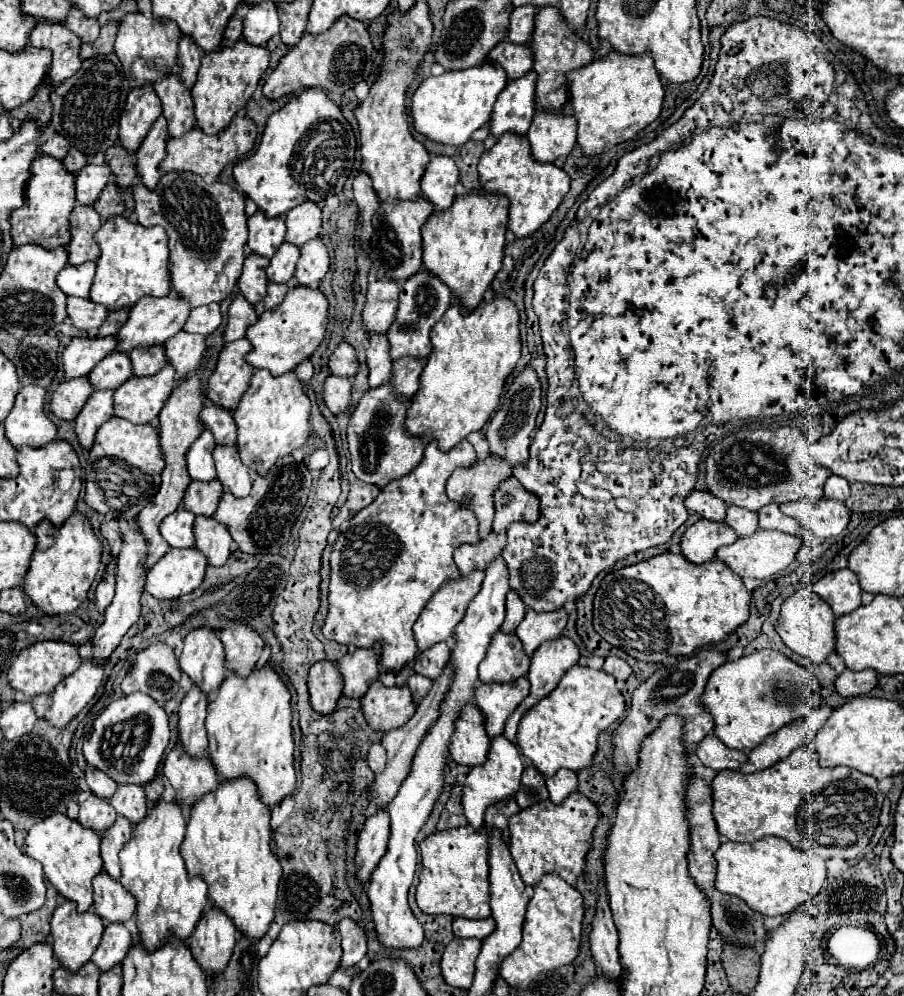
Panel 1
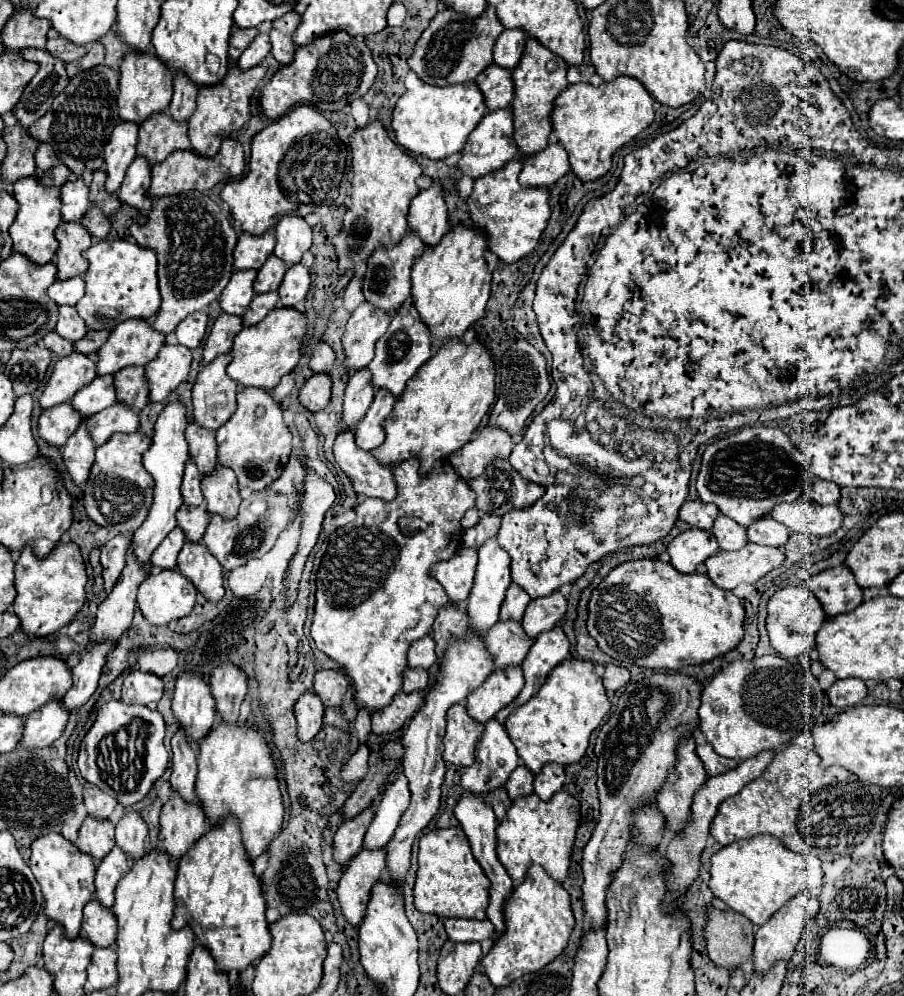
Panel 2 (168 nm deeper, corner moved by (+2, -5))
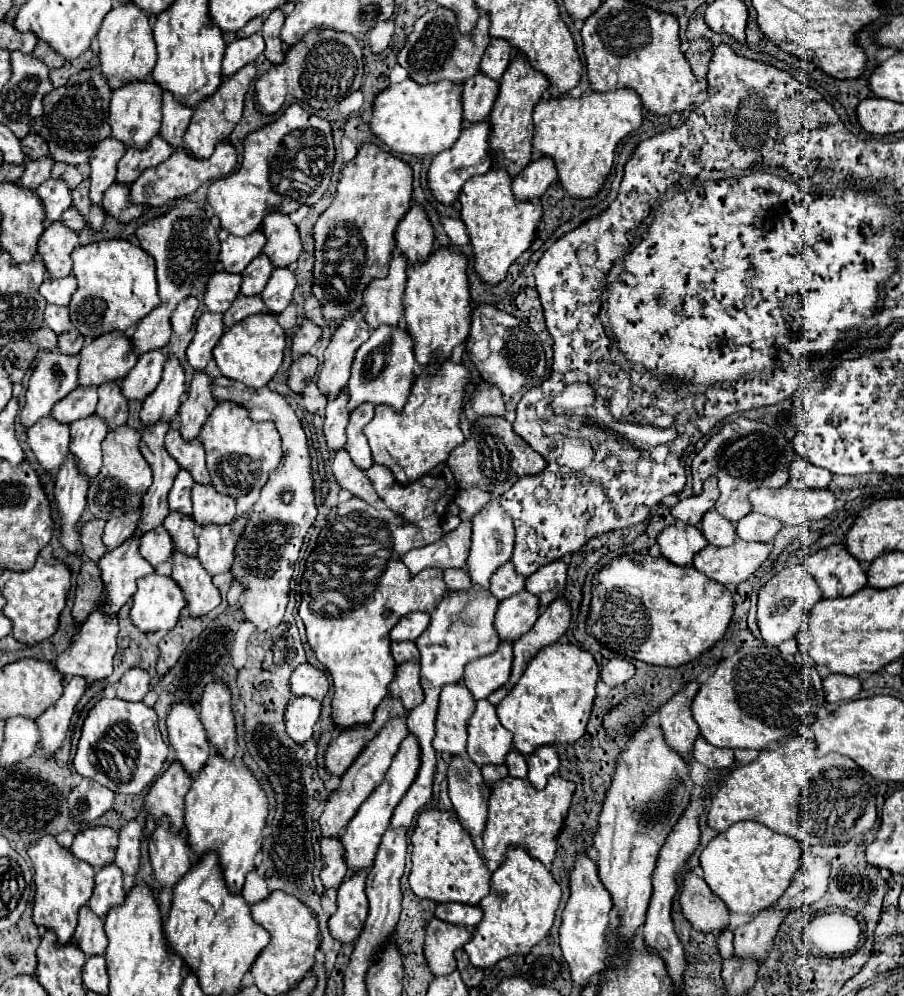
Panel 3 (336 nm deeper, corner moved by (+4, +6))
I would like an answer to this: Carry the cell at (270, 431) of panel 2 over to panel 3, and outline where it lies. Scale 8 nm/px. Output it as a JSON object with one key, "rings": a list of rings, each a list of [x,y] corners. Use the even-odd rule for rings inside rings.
{"rings":[[[219,402],[201,426],[201,442],[207,454],[211,486],[219,494],[239,498],[251,490],[261,490],[269,472],[281,462],[281,438],[273,422],[253,422],[245,408]]]}

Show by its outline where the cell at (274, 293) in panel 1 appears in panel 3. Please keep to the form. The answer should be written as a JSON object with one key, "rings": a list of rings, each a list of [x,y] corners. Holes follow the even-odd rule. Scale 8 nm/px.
{"rings":[[[237,296],[235,302],[231,304],[231,308],[223,314],[223,324],[225,324],[225,328],[231,328],[237,322],[241,322],[243,318],[261,314],[263,310],[265,310],[265,304],[263,304],[261,296]]]}

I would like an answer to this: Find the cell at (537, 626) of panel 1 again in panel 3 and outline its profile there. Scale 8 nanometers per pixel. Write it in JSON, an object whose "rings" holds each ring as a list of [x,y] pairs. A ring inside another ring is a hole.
{"rings":[[[563,560],[549,562],[547,566],[541,566],[537,574],[531,574],[525,582],[525,588],[539,596],[541,608],[547,608],[555,598],[561,596],[565,590],[565,578],[567,578],[567,564]]]}

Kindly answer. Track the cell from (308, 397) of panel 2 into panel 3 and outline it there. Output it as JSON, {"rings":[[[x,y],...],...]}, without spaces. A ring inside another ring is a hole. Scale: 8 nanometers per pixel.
{"rings":[[[303,354],[291,364],[287,374],[287,386],[293,392],[303,392],[303,388],[315,376],[315,372],[317,372],[317,358],[311,354]]]}

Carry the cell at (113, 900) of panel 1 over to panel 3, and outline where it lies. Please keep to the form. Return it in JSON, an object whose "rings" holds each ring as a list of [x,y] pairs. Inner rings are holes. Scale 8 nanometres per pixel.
{"rings":[[[89,906],[81,908],[81,912],[79,912],[79,924],[73,934],[73,944],[87,956],[99,956],[107,948],[103,920],[99,916],[95,916]]]}

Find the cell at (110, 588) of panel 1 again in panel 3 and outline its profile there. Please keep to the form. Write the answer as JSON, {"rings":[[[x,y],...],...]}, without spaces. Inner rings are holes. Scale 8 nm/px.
{"rings":[[[133,510],[133,512],[127,512],[119,518],[111,518],[107,524],[105,524],[105,534],[103,534],[103,542],[107,546],[107,550],[113,550],[117,546],[121,546],[135,530],[137,526],[137,520],[139,520],[139,512],[141,510]]]}

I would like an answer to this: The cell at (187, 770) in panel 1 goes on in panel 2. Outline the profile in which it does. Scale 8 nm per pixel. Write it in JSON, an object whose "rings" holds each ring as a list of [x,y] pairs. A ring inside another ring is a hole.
{"rings":[[[171,789],[169,801],[161,809],[163,851],[169,853],[171,859],[181,859],[205,831],[207,825],[201,805],[181,801],[181,797]]]}

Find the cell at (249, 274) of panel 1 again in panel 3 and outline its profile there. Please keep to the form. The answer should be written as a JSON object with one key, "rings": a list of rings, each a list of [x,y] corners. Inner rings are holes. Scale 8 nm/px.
{"rings":[[[217,272],[211,276],[211,282],[207,282],[205,290],[205,308],[209,312],[219,312],[223,314],[229,310],[231,302],[239,296],[241,288],[241,276],[239,274],[229,274],[229,272]]]}

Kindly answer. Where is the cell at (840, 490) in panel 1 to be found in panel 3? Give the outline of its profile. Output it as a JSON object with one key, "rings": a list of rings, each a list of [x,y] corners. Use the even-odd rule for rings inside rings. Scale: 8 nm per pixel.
{"rings":[[[795,458],[789,466],[789,488],[827,488],[831,482],[831,472],[813,466],[805,458]]]}

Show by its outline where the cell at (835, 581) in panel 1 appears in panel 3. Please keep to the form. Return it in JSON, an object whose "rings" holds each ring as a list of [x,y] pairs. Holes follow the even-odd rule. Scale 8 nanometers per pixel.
{"rings":[[[833,544],[833,546],[827,546],[827,548],[807,556],[805,558],[805,566],[815,576],[815,580],[817,580],[817,584],[819,584],[819,588],[821,588],[825,598],[851,596],[851,594],[855,594],[855,592],[859,592],[861,588],[867,586],[867,574],[865,574],[865,570],[857,562],[857,558],[847,552],[845,544]]]}

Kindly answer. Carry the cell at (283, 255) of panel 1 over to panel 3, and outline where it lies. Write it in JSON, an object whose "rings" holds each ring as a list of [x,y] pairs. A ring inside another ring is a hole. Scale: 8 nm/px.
{"rings":[[[259,254],[255,260],[251,260],[251,264],[241,272],[243,276],[243,284],[241,284],[241,294],[243,296],[255,296],[261,294],[263,286],[267,284],[269,276],[271,276],[273,268],[267,256]]]}

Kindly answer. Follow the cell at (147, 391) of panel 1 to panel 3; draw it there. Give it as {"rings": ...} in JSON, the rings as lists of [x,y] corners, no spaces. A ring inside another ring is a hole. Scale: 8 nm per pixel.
{"rings":[[[95,414],[71,424],[71,454],[79,464],[79,472],[93,482],[101,470],[101,442],[107,436],[107,426]]]}

